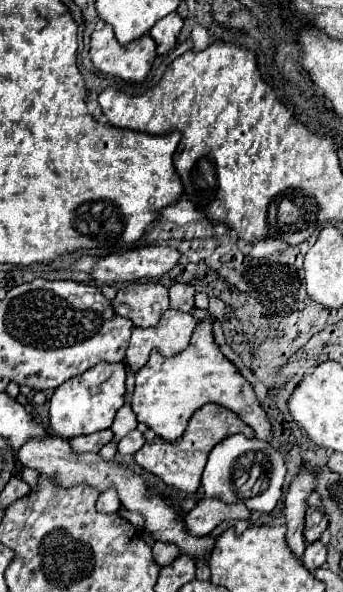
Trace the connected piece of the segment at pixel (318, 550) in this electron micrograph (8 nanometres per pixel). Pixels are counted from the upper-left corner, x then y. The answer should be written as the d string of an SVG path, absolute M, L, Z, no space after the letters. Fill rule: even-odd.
M315 541L315 543L307 545L301 561L309 571L315 571L325 565L325 557L327 557L327 547L321 541Z

